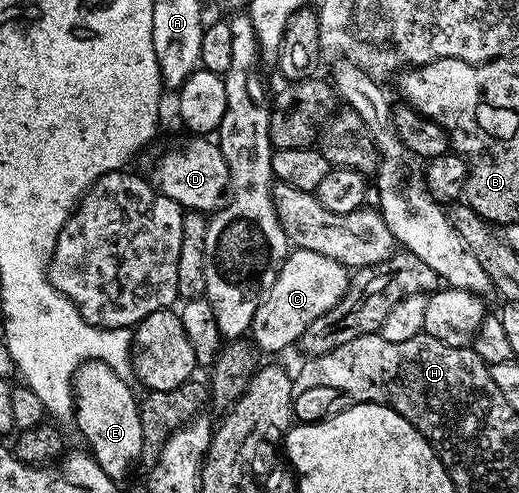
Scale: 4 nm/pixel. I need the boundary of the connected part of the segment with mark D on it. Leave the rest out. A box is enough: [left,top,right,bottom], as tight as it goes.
[153,136,230,212]

